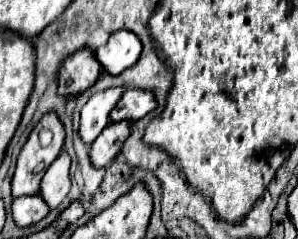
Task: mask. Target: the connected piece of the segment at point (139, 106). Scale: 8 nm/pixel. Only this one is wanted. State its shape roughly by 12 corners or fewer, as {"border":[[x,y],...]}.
{"border":[[132,88],[112,122],[136,122],[156,110],[154,92]]}

